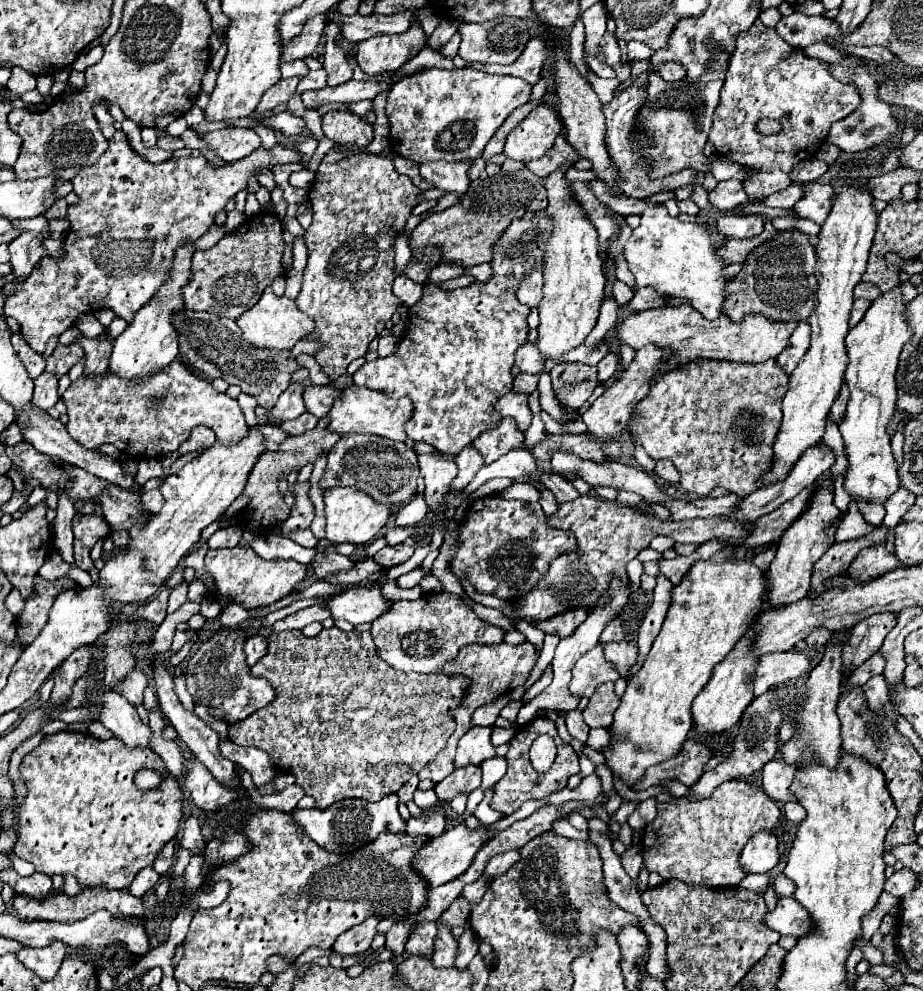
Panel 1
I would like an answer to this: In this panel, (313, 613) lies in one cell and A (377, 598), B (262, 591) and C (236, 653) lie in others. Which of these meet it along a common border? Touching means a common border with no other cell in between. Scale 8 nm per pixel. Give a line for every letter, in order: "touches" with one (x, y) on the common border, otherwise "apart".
A: touches (328, 608)
B: apart
C: apart

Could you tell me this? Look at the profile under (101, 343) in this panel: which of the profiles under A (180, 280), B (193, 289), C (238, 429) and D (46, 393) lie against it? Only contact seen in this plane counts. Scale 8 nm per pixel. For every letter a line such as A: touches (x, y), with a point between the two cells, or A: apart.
A: touches (110, 355)
B: apart
C: touches (95, 375)
D: apart

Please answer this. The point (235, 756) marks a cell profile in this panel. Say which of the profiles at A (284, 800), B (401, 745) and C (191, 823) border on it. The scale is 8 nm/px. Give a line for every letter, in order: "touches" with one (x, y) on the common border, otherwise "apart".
A: touches (250, 774)
B: touches (255, 747)
C: apart

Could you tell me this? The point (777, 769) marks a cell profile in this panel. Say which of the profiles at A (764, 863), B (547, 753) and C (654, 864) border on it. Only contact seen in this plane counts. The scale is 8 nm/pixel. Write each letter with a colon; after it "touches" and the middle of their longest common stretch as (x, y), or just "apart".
A: apart
B: apart
C: touches (768, 795)

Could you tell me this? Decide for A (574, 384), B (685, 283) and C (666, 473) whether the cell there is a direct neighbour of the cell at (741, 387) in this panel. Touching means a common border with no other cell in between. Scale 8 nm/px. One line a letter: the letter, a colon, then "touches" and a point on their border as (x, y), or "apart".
A: apart
B: apart
C: touches (674, 466)

